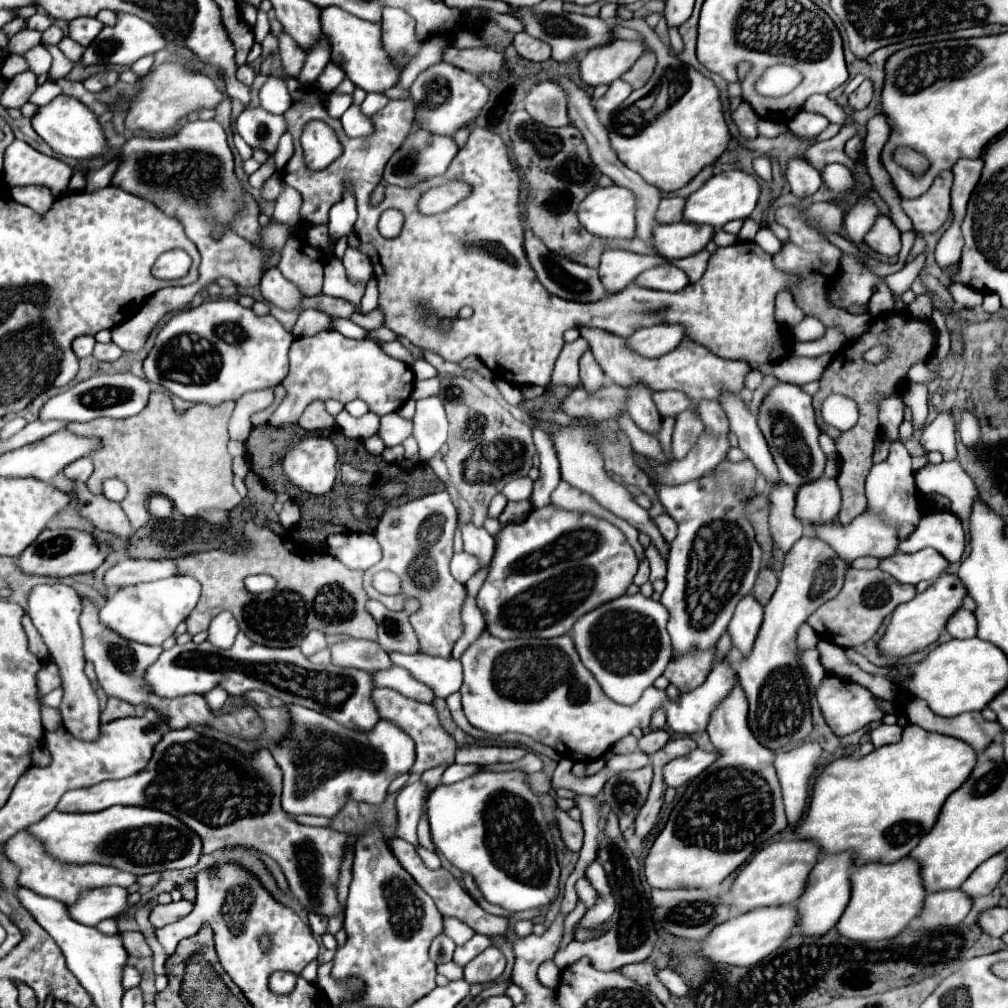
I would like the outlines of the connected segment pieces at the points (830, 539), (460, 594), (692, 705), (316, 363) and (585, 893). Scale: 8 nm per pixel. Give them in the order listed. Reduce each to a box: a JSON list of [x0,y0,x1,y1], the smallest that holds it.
[[814,440,920,570],[364,490,466,658],[462,630,736,762],[269,332,414,426],[576,880,598,908]]

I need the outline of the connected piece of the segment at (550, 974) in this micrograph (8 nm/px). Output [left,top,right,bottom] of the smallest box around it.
[538,960,560,988]

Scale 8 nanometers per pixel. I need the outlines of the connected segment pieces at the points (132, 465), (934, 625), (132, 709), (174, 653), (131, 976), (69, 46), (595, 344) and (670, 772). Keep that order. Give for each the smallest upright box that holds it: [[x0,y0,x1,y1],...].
[[68,392,242,536],[878,574,966,656],[100,698,146,724],[144,632,380,732],[122,968,142,988],[58,36,84,62],[578,328,750,412],[662,748,716,788]]

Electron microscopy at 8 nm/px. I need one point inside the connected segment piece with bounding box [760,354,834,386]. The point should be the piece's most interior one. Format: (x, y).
(795, 370)

